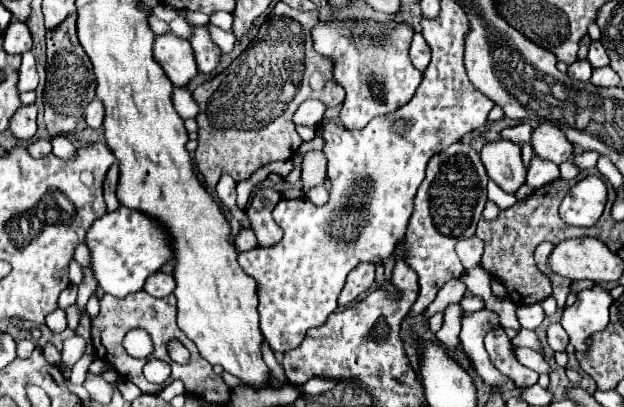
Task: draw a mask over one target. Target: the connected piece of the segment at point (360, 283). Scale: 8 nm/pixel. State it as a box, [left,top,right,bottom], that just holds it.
[339,263,375,305]

